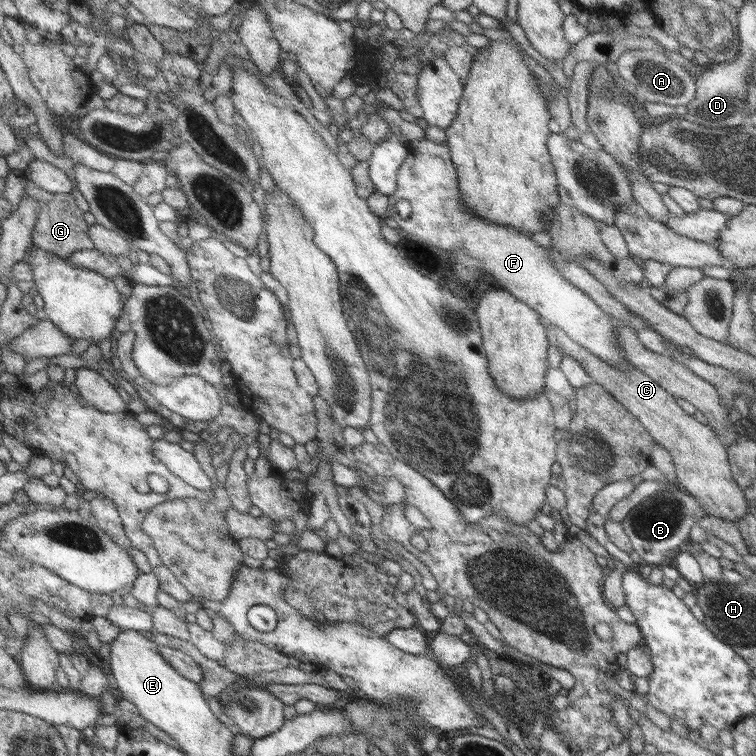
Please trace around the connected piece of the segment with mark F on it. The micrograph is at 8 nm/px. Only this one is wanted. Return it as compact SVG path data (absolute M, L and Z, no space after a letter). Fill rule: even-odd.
M427 139L412 144L413 151L400 169L398 191L390 197L389 217L397 221L397 229L408 230L422 240L438 246L444 252L466 252L480 262L498 287L508 291L520 302L528 304L539 314L543 324L552 324L598 356L602 362L614 368L626 368L626 357L616 343L616 327L611 316L596 305L592 297L564 279L550 259L549 249L536 244L532 237L516 231L508 225L490 223L478 218L464 206L460 197L458 175L444 143L436 144ZM400 200L408 200L413 207L411 215L404 219L396 210Z

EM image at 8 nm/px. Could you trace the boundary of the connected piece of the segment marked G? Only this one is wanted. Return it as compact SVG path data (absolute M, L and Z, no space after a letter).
M27 178L25 198L40 202L40 221L34 229L34 245L42 250L52 252L60 258L69 259L78 251L98 250L94 240L90 238L90 224L84 218L84 212L78 207L74 194L52 193L40 187L36 181Z

